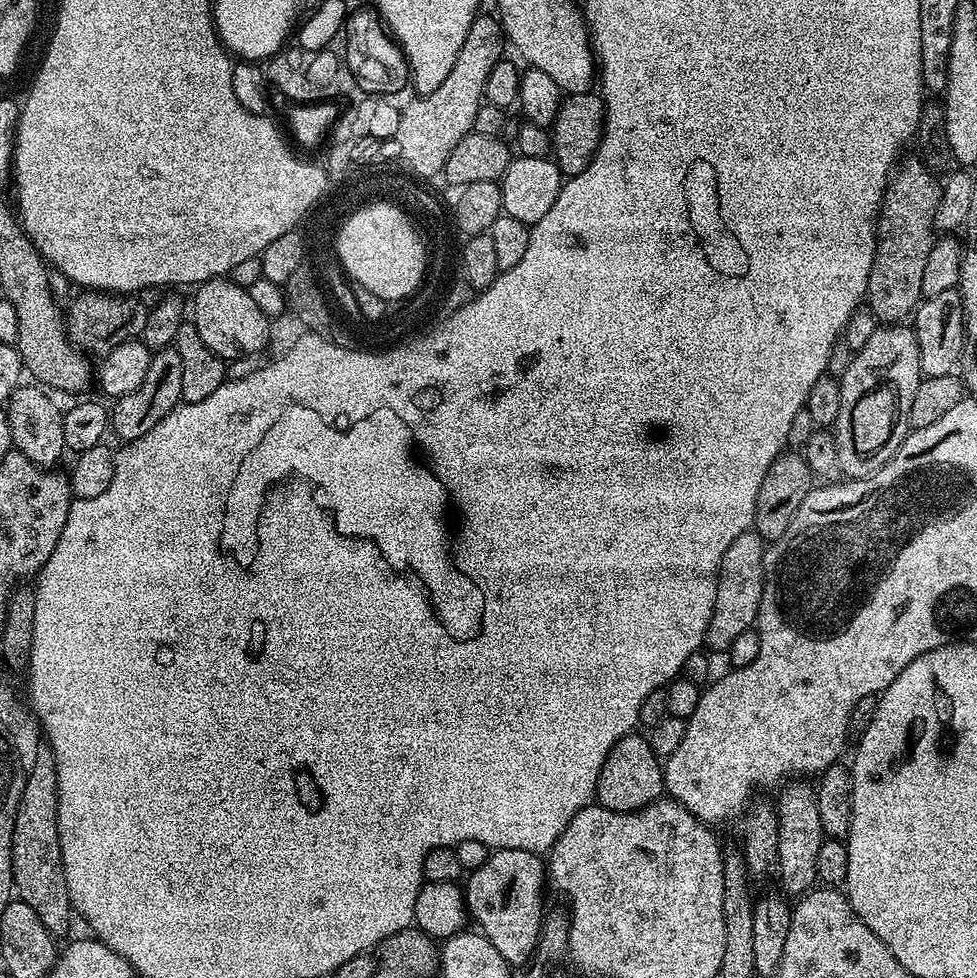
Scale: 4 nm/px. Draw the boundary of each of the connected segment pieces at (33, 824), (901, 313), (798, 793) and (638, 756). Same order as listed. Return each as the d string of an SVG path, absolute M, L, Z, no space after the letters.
M41 746L32 760L32 768L30 764L27 769L22 800L18 802L18 814L14 818L12 882L15 895L38 914L38 918L54 937L60 938L68 928L68 915L71 917L74 909L68 898L66 874L62 866L62 850L56 821L57 806L56 763L52 757L52 749Z
M923 159L906 160L893 171L884 191L884 201L880 203L880 215L876 218L876 253L874 266L870 268L866 304L884 326L899 325L915 313L922 299L926 262L938 239L936 211L941 181L937 173L926 167Z
M788 782L779 789L780 801L775 801L774 807L778 816L780 837L778 838L778 876L780 872L781 893L792 898L799 898L817 883L816 863L818 850L825 840L818 806L816 805L816 788L808 782Z
M641 733L626 735L608 752L596 783L595 801L618 813L636 812L659 799L664 792L663 765L653 752L649 739Z

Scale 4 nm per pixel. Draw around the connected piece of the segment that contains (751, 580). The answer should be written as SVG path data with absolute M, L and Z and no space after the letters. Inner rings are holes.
M749 530L738 534L738 538L730 544L720 563L718 590L714 602L714 614L710 618L710 626L706 644L713 653L727 653L728 648L745 630L755 625L758 610L764 593L764 553L765 541L759 532Z

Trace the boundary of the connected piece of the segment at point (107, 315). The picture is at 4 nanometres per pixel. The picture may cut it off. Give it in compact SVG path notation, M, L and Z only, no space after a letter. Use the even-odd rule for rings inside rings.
M84 290L66 308L66 331L69 340L85 354L103 354L144 331L147 307L137 297L128 294Z

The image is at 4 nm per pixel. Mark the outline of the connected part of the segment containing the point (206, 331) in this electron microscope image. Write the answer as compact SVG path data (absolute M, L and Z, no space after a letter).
M217 278L199 285L195 292L192 308L190 304L191 323L196 325L198 334L202 334L202 342L206 342L221 360L231 362L267 349L270 317L258 308L248 289L238 286L230 278Z

